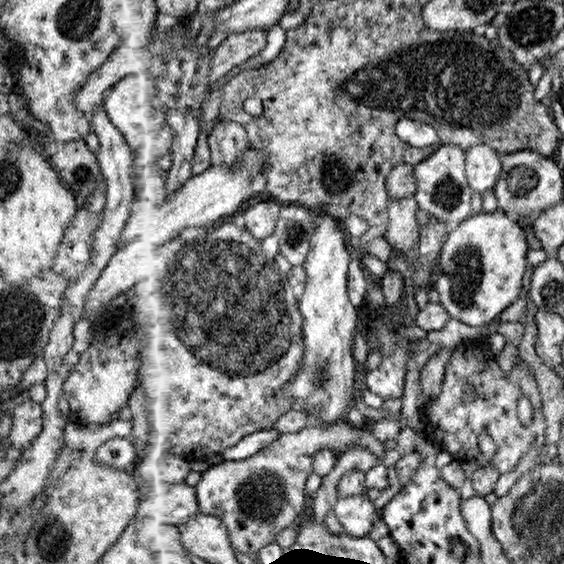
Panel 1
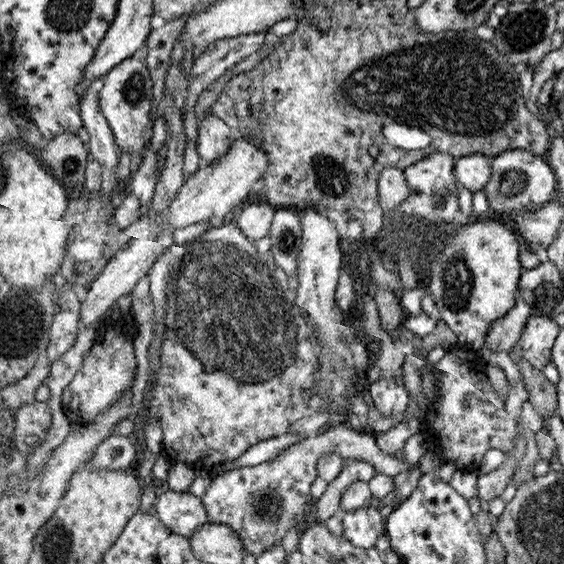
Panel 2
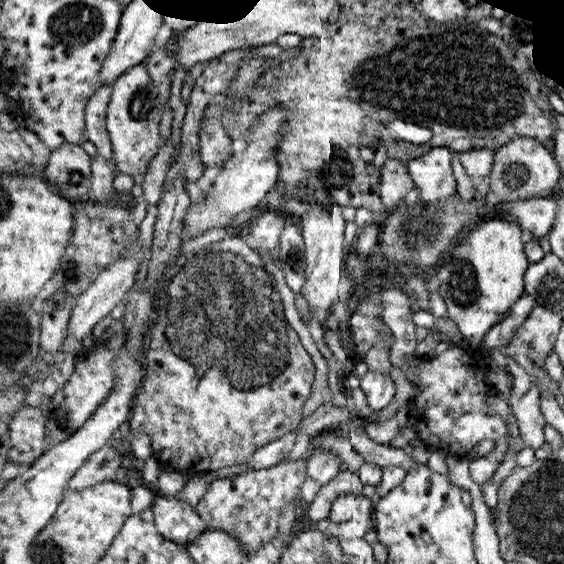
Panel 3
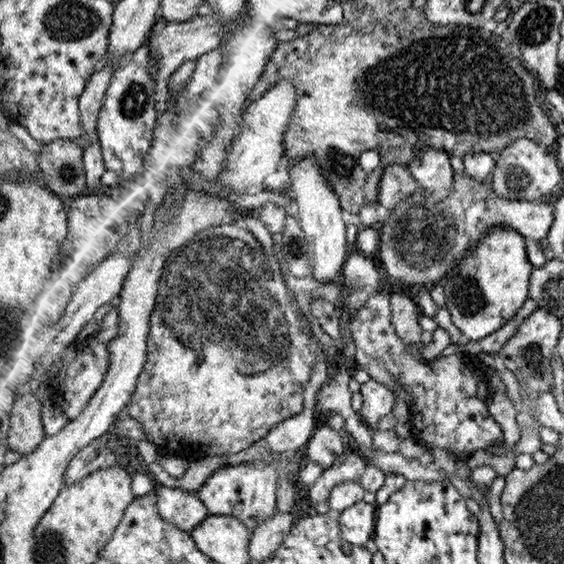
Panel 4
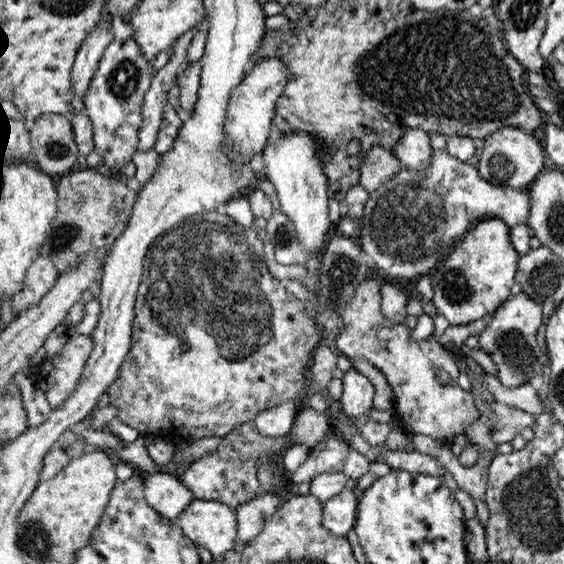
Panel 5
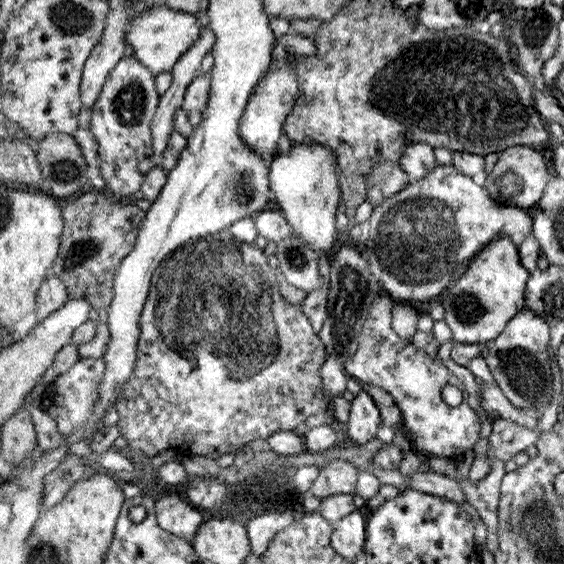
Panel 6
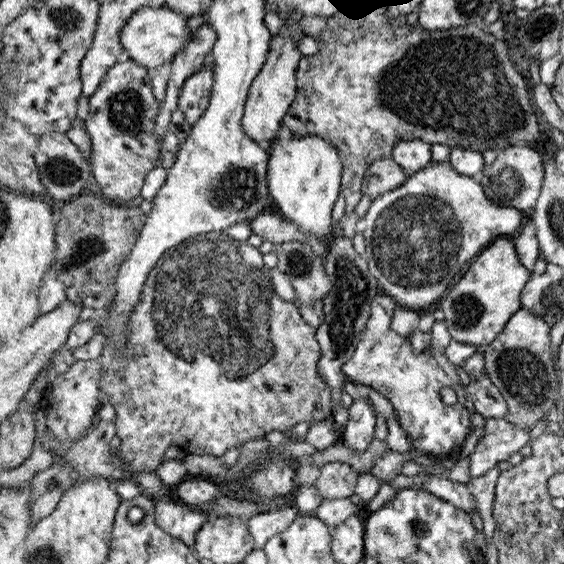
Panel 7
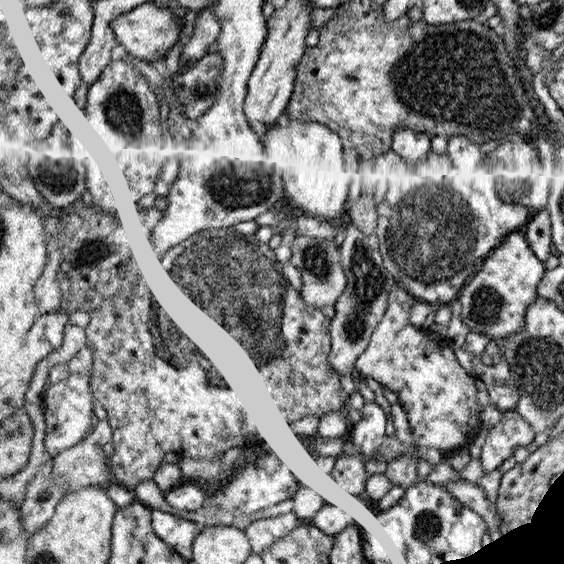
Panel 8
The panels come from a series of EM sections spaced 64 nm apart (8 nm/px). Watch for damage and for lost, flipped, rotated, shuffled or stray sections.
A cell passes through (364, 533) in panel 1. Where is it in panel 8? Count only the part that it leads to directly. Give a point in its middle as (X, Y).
(347, 560)

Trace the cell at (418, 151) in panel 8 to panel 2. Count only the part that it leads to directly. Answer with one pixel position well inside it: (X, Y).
(432, 192)

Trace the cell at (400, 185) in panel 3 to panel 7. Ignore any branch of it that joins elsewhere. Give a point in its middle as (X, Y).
(385, 176)

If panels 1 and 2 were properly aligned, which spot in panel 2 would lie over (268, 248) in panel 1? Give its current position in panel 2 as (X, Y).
(261, 251)

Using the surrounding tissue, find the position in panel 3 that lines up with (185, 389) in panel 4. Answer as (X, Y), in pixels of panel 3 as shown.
(183, 404)

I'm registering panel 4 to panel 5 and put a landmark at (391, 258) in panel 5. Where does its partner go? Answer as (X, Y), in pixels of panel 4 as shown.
(404, 272)

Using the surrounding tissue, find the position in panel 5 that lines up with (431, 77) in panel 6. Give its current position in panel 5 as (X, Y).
(421, 58)

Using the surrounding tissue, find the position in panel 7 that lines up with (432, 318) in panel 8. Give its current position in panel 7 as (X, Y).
(414, 326)

